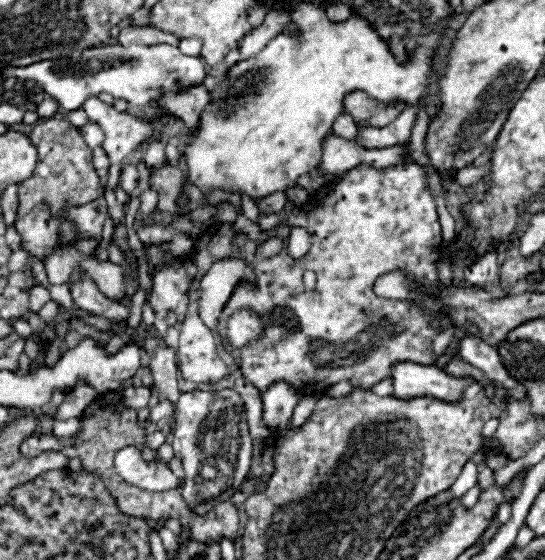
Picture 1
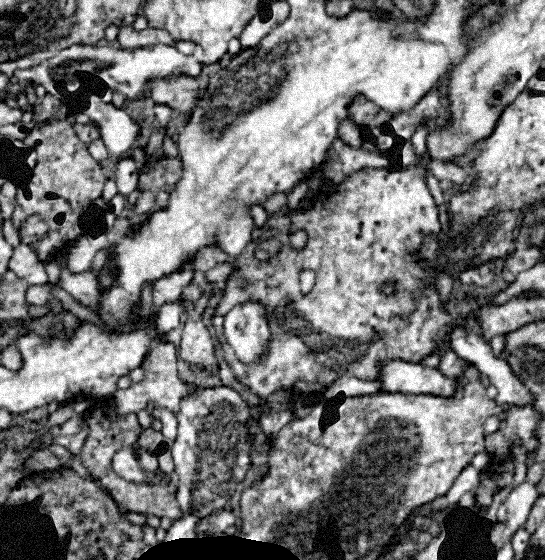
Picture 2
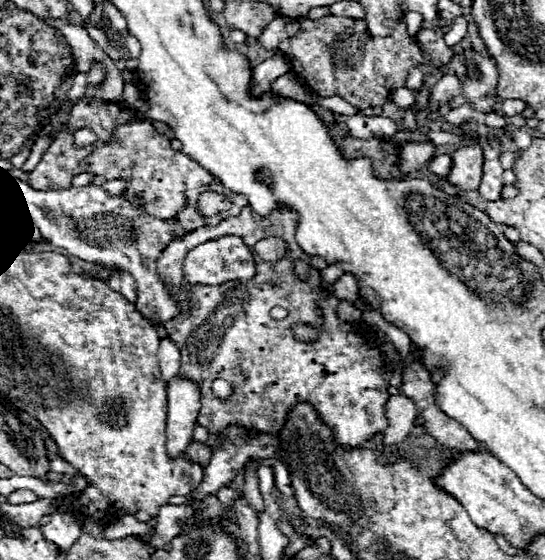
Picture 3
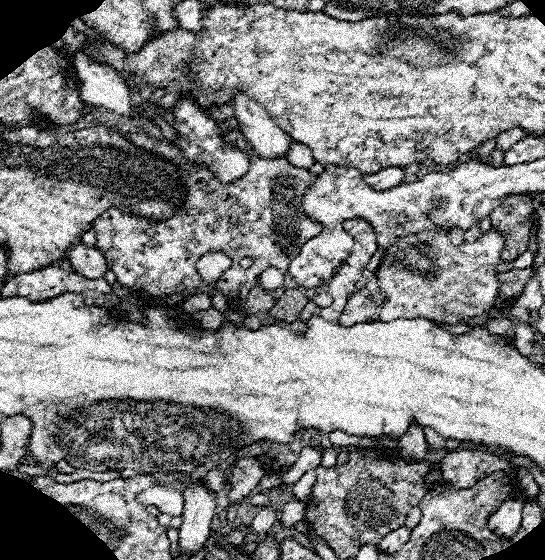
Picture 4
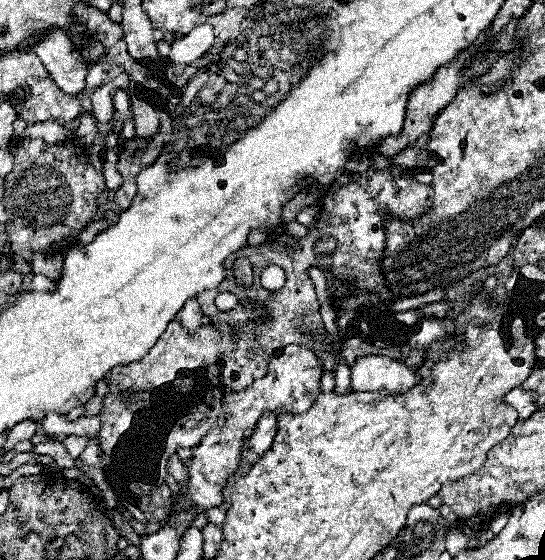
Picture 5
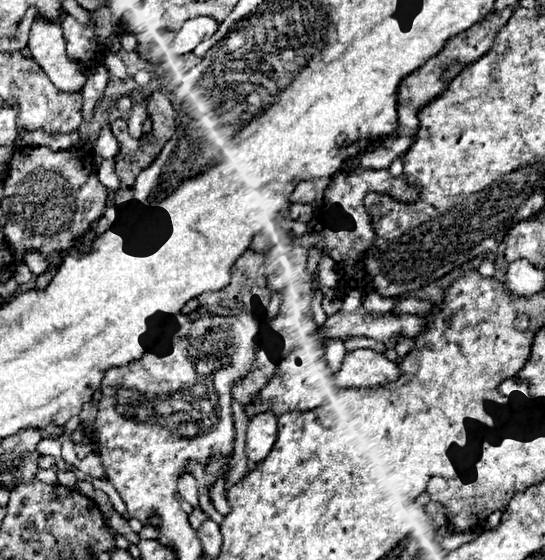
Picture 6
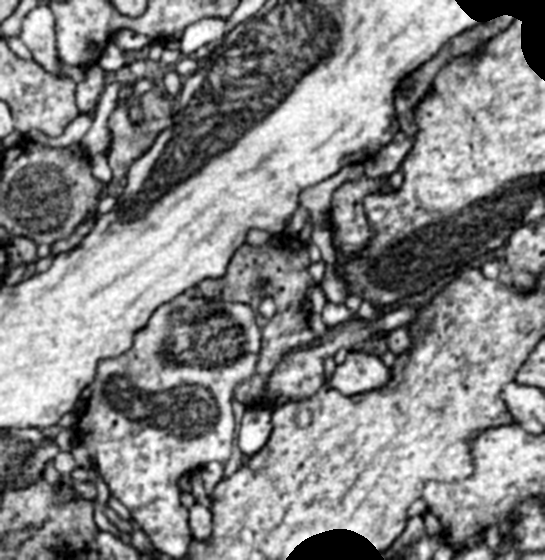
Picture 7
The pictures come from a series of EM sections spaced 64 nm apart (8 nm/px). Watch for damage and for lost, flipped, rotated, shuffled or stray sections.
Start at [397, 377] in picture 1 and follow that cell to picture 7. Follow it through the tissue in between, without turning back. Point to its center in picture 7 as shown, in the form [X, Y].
[362, 372]

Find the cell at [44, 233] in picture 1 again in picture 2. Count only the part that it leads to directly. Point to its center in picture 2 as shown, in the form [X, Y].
[34, 227]

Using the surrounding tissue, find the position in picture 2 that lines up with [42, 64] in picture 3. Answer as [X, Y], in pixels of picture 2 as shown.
[48, 502]

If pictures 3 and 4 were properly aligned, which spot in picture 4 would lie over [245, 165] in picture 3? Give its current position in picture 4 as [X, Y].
[369, 348]

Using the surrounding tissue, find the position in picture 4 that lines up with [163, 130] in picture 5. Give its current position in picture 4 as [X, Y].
[239, 463]

